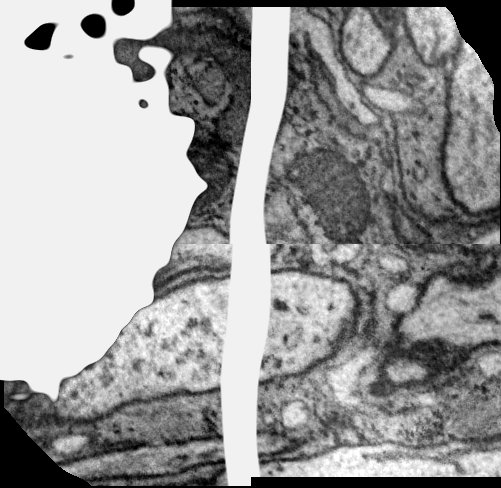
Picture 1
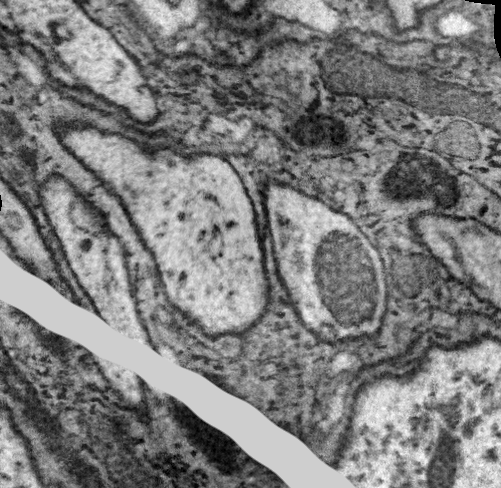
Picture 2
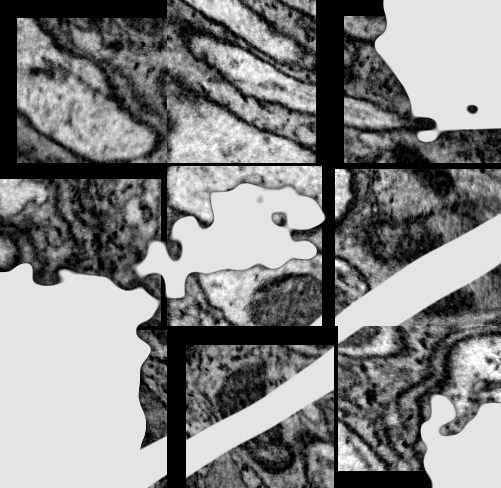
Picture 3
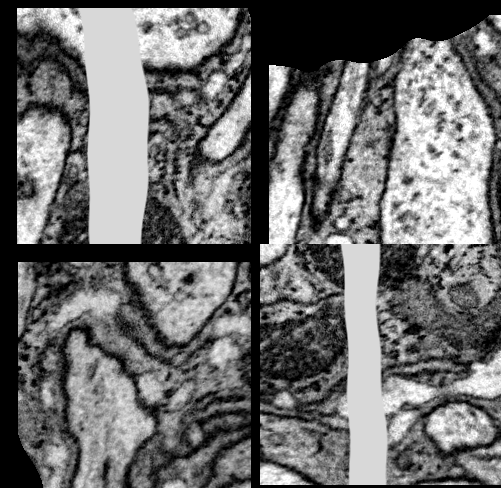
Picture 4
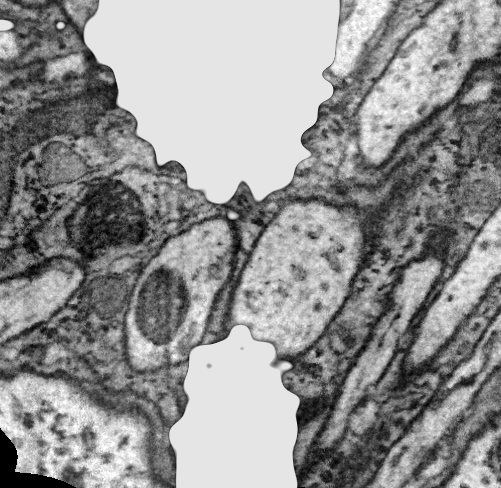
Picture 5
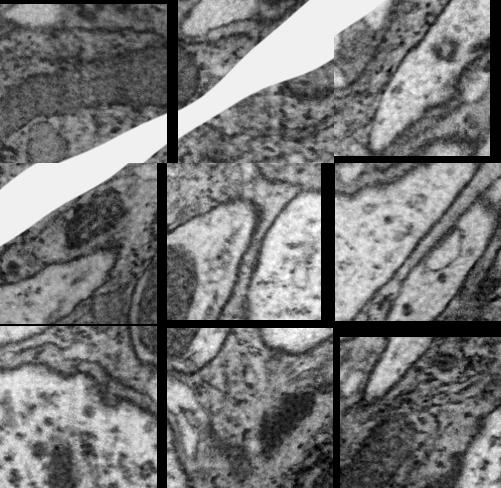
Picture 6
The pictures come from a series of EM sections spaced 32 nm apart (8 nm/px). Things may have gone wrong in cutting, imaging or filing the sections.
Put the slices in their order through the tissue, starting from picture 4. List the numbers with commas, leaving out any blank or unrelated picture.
4, 1, 5, 3, 2, 6

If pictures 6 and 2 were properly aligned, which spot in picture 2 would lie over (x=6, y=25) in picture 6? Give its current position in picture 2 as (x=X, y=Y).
(x=482, y=39)

